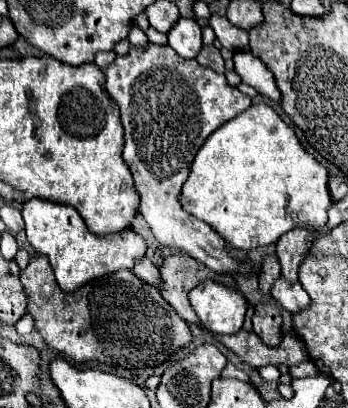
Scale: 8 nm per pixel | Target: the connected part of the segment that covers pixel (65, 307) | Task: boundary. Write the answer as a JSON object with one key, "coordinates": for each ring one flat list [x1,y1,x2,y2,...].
{"coordinates":[[35,256,31,258,29,266,21,270,21,284,27,296,27,314,33,316,35,328,39,330,43,340,51,348,63,352,75,362,97,360,97,362,103,362,109,366,121,366,121,368,157,366,165,362,175,350,187,346,193,340,187,322,181,320,181,316,173,312,173,308,169,308,161,292,155,286,145,284,139,278,135,278,131,270,119,270,105,278,97,278,93,282,87,282,75,292,63,292,55,282,49,258]]}

